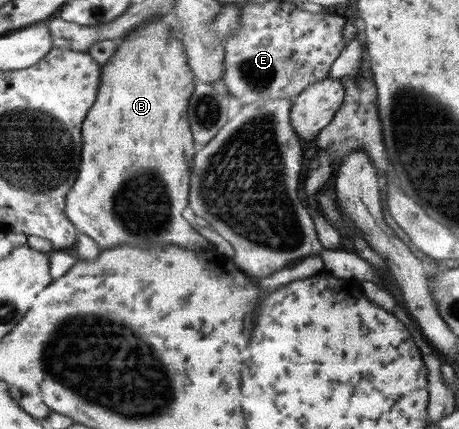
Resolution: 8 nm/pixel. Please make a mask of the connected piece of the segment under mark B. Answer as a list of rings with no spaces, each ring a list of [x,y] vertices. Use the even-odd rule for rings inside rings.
[[[152,18],[143,26],[134,28],[133,31],[121,40],[117,41],[116,53],[112,55],[108,63],[102,67],[100,73],[100,87],[96,96],[96,101],[88,110],[84,125],[82,125],[82,145],[81,145],[81,164],[79,172],[74,182],[74,186],[68,190],[65,199],[65,214],[67,218],[76,226],[78,232],[85,233],[88,237],[96,242],[100,251],[102,249],[112,249],[118,247],[116,243],[130,243],[134,247],[152,247],[152,245],[160,245],[160,243],[172,243],[172,245],[180,245],[180,247],[188,247],[188,251],[206,251],[209,255],[210,247],[214,245],[206,240],[201,234],[194,231],[194,227],[182,217],[182,209],[188,207],[188,187],[190,187],[190,173],[192,173],[192,159],[195,153],[194,140],[191,132],[190,124],[188,124],[188,102],[192,92],[194,92],[194,74],[188,67],[188,59],[184,53],[183,43],[171,34],[171,27],[168,25],[167,18]]]

